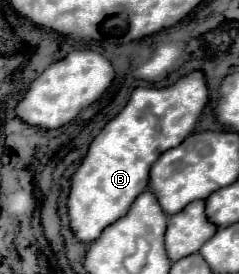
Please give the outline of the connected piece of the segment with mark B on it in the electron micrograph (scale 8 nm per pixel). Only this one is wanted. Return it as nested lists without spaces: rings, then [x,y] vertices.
[[[191,72],[179,78],[169,88],[137,88],[131,94],[127,106],[113,120],[109,120],[105,128],[93,138],[93,142],[89,144],[89,152],[85,154],[83,162],[71,176],[67,210],[69,210],[69,228],[75,240],[79,240],[81,244],[91,244],[99,240],[101,232],[129,210],[133,200],[147,188],[151,164],[165,150],[179,146],[193,132],[205,104],[207,104],[207,84],[201,72]]]

